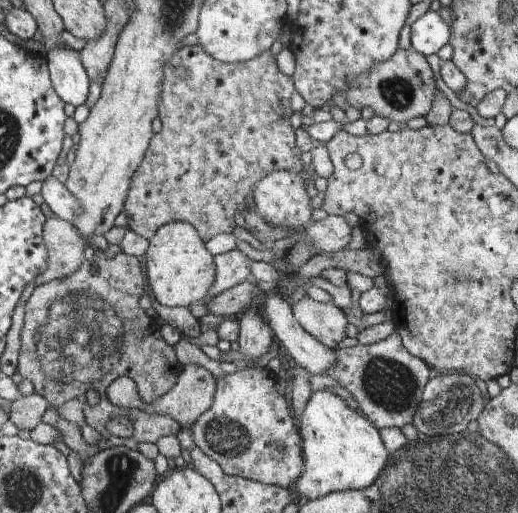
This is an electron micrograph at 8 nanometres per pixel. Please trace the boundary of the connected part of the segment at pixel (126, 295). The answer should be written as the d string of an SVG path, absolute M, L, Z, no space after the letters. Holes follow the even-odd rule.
M97 252L92 262L86 261L72 276L58 278L34 289L34 293L25 303L26 317L22 329L20 361L17 372L23 379L34 384L35 394L46 399L50 407L44 416L44 422L53 426L68 445L70 452L78 452L84 465L89 457L114 446L125 446L126 439L112 436L105 425L112 418L114 411L118 413L120 407L110 405L108 387L118 377L129 376L137 387L143 403L152 403L176 384L181 366L172 346L162 338L162 325L156 316L150 317L146 309L142 309L142 297L150 290L149 271L146 270L142 258L130 256L124 252L116 257L106 257L106 253ZM88 389L106 389L104 393L88 393ZM77 399L83 404L86 424L95 428L101 435L99 443L90 445L82 437L81 428L70 423L58 414L56 406L64 405L67 401Z

